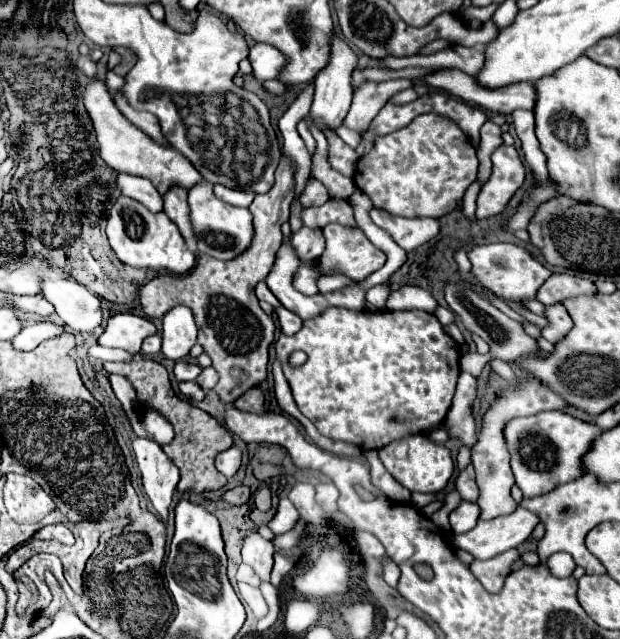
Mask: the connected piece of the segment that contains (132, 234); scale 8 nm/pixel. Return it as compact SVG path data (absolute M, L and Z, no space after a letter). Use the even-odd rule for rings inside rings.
M119 197L113 203L111 215L107 219L107 237L117 257L131 267L153 269L157 273L167 271L173 275L185 275L195 265L195 255L187 249L177 225L169 221L165 213L151 213L141 203L129 197Z

